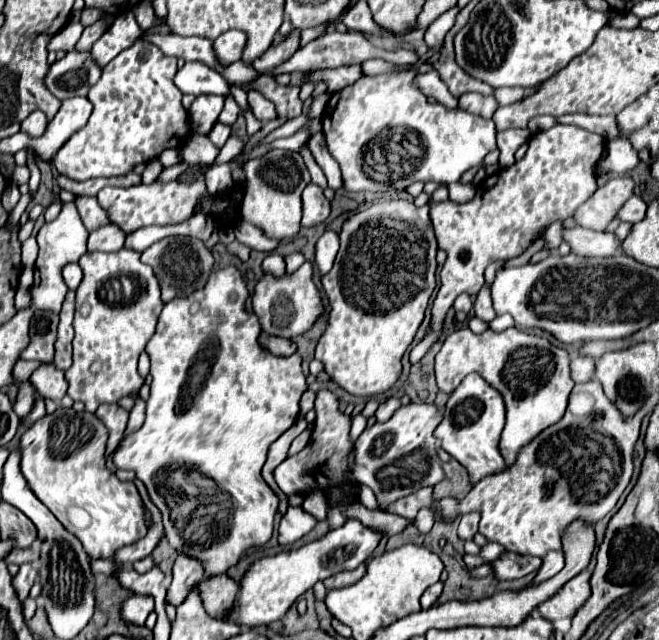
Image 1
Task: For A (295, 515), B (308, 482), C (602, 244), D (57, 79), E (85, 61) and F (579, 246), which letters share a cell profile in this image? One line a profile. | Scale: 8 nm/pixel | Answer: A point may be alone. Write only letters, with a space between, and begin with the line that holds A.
A
B
C F
D E

